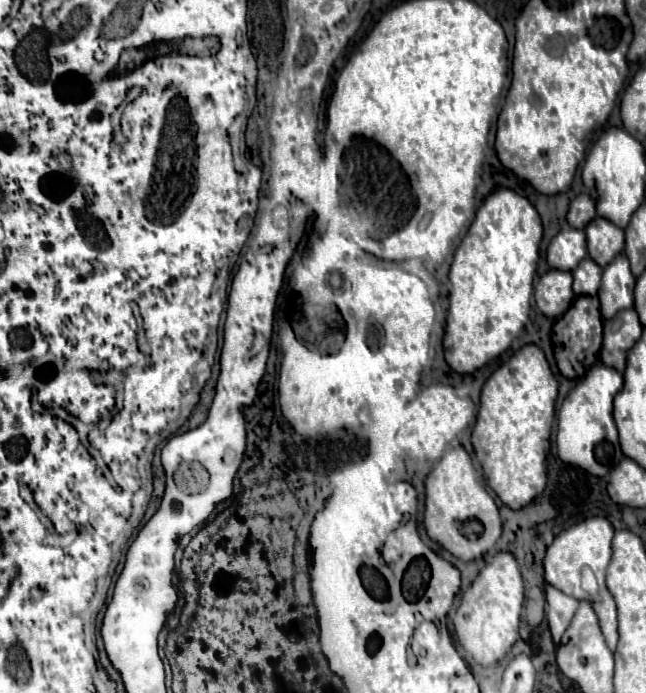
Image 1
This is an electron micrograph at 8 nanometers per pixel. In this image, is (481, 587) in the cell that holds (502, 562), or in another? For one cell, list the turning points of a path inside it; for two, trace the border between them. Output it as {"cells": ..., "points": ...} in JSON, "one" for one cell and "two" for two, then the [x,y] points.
{"cells":"one","points":[[492,572]]}

